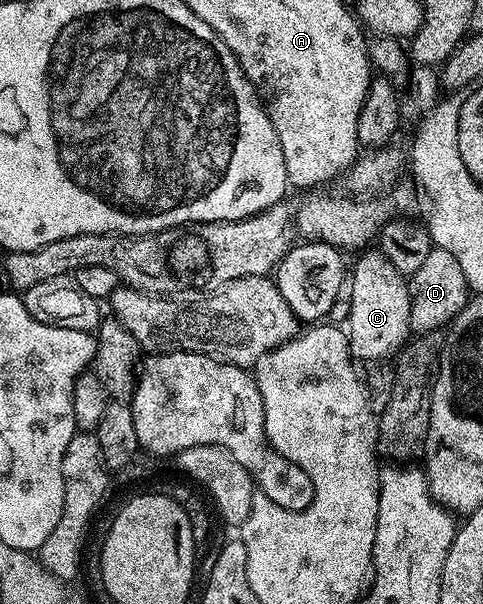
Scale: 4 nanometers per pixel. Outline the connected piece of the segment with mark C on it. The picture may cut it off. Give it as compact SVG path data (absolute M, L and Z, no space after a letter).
M371 249L360 254L359 260L355 263L355 268L349 271L349 289L351 285L351 327L349 326L349 342L351 354L356 360L359 359L383 359L386 355L394 356L408 342L412 334L411 318L409 309L411 308L411 298L407 288L407 279L378 250Z

